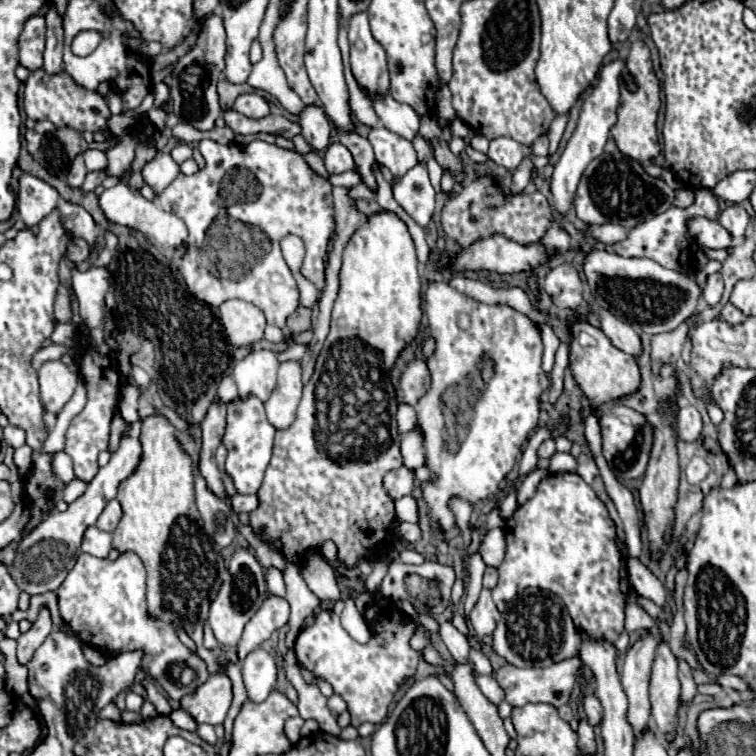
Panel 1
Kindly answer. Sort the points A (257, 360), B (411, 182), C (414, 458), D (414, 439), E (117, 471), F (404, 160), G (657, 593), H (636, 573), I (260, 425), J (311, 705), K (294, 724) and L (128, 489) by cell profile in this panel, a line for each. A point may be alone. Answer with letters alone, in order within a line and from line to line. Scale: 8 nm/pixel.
A
B
C D
E
F
G H
I
J
K
L

